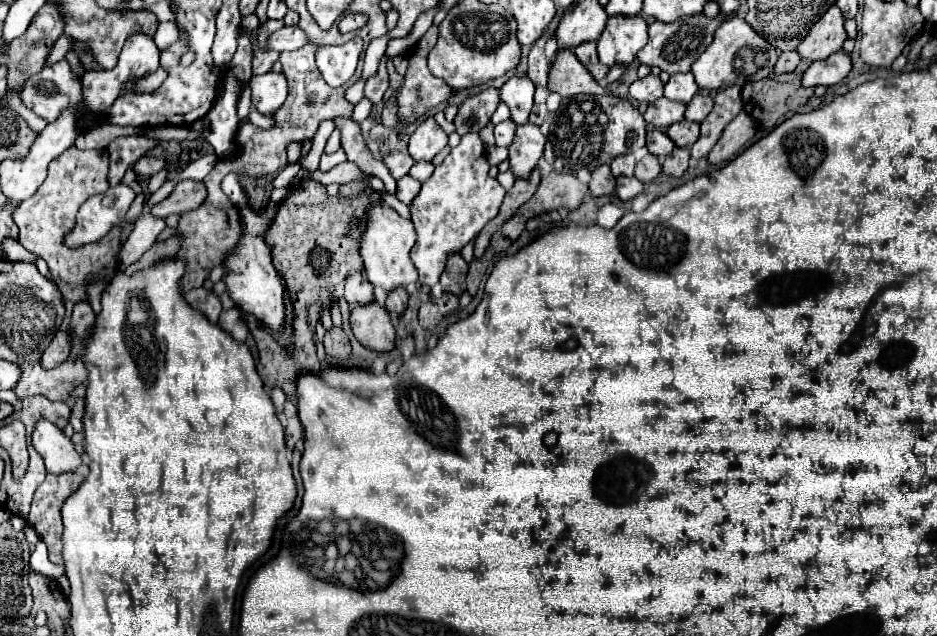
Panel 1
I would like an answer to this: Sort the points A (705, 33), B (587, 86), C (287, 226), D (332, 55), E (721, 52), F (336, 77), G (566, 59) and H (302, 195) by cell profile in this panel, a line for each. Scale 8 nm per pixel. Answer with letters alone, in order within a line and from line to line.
A
B G
C H
D F
E

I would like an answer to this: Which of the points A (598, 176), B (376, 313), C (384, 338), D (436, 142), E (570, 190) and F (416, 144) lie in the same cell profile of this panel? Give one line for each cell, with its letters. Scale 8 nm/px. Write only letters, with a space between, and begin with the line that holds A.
A
B C
D F
E

